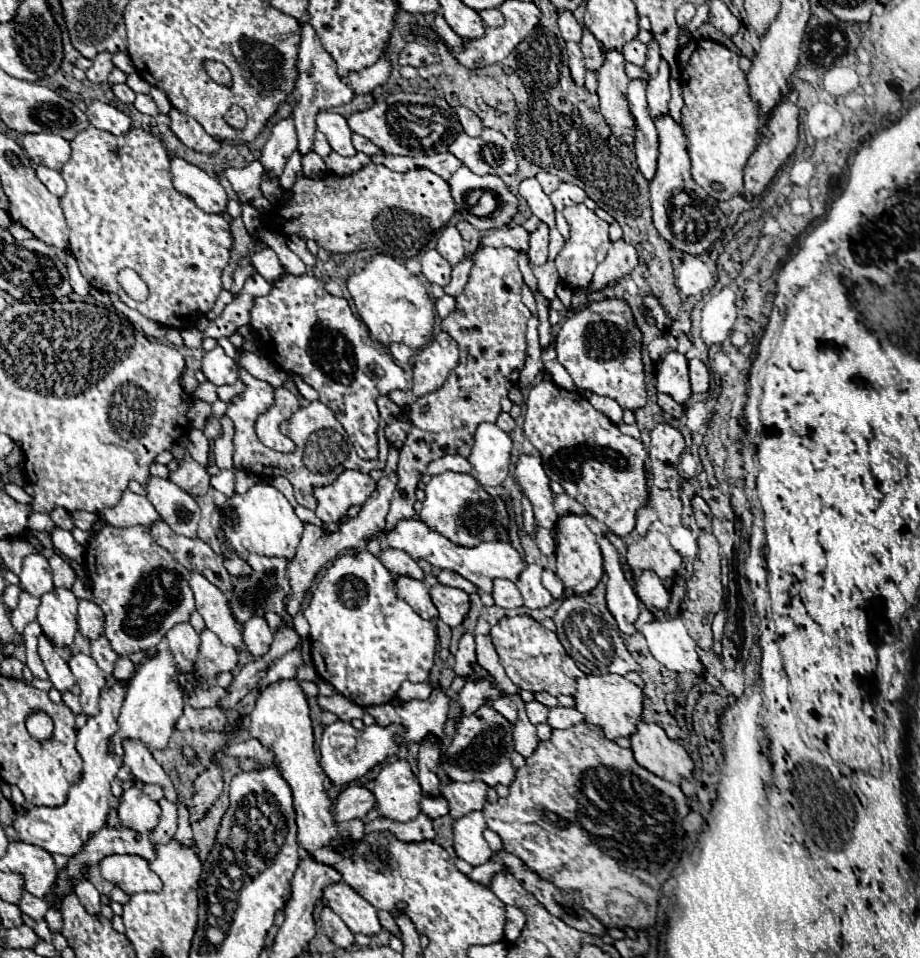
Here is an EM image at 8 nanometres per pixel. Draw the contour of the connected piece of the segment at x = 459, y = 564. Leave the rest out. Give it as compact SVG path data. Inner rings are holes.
M420 518L400 520L392 530L378 532L378 538L382 538L382 536L386 538L390 548L404 550L416 562L426 560L432 566L458 572L460 576L470 580L480 592L492 592L494 578L508 578L514 582L518 578L518 574L524 570L524 560L508 542L500 542L500 540L498 542L482 542L474 548L462 548L462 546L446 540L446 536L442 536L440 532L434 532L434 528L424 524Z

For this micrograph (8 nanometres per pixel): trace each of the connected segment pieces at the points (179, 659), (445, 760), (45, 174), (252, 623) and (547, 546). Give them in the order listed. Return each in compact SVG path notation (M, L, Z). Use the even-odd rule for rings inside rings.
M182 622L176 624L168 634L168 648L178 664L178 668L192 672L192 664L196 660L198 654L198 646L200 646L200 636L196 634L196 630L190 626L190 622Z
M480 706L472 716L460 718L454 738L442 756L442 768L456 782L482 780L488 786L510 786L514 780L514 768L510 766L512 752L512 724L492 706Z
M38 166L36 168L36 175L40 178L40 182L56 196L56 198L62 198L64 192L66 192L66 182L62 180L60 172L56 170L50 170L46 166Z
M252 616L244 624L242 638L244 638L244 644L246 644L248 652L254 658L258 658L258 656L264 656L268 652L272 640L274 640L274 634L272 634L272 630L268 628L268 624L262 616Z
M538 528L538 530L536 530L536 534L534 534L534 540L536 540L538 548L542 550L542 554L552 556L552 554L556 552L556 540L554 540L554 532L552 532L552 530Z

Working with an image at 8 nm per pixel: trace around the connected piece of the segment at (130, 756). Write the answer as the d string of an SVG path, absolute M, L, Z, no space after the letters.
M126 740L124 742L124 764L130 766L136 780L144 784L156 784L162 786L164 798L170 802L178 802L178 794L168 778L168 774L160 768L160 764L152 758L152 752L138 740Z

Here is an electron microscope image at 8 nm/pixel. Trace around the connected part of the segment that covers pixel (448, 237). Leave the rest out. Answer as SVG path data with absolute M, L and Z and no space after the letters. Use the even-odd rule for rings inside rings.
M446 226L440 230L440 238L438 238L438 246L436 250L452 264L456 266L458 262L464 260L466 256L466 242L462 240L460 232L454 226Z

